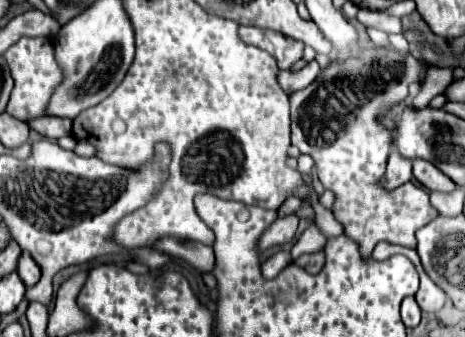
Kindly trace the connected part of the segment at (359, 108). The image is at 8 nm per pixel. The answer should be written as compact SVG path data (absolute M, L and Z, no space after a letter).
M365 48L359 56L337 62L331 60L327 68L321 70L319 82L315 86L307 86L291 94L291 114L293 114L293 146L315 160L317 174L321 176L321 184L327 190L333 190L337 200L333 206L335 218L343 224L345 234L359 242L361 254L365 258L371 256L377 242L385 240L391 244L401 244L407 248L415 248L415 232L429 224L439 212L429 202L429 192L407 182L395 190L385 190L379 186L379 180L385 176L385 166L391 148L391 132L379 122L381 116L389 114L395 106L399 106L409 96L411 84L421 84L423 76L431 68L429 62L417 60L413 54L401 56L395 48Z

